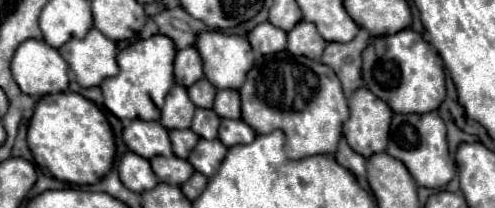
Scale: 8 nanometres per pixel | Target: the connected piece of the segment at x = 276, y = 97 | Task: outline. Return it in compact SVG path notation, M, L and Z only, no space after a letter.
M287 53L271 55L267 61L263 61L261 69L253 69L247 75L247 81L239 89L241 95L241 111L243 121L259 135L271 133L275 129L285 131L287 143L285 151L291 159L303 159L309 155L333 155L337 151L337 143L341 139L341 127L347 121L349 109L347 99L341 91L341 83L331 67L323 65L321 61L309 61L301 59L301 63L295 57L289 57Z

